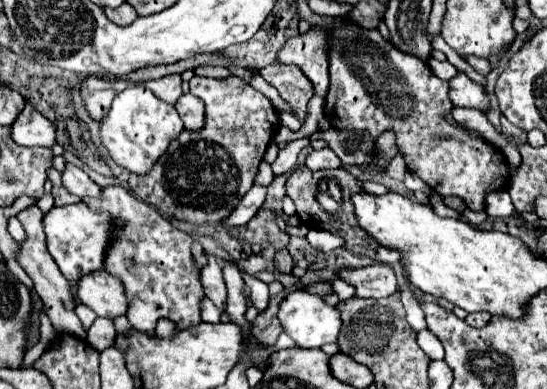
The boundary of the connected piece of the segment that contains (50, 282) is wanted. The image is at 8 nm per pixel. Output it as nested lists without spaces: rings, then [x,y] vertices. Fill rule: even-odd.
[[[37,205],[28,207],[25,211],[18,213],[17,218],[21,222],[21,225],[23,225],[25,233],[27,233],[27,239],[25,239],[25,243],[19,247],[17,259],[19,259],[19,263],[23,265],[23,269],[27,271],[27,275],[33,279],[35,291],[37,291],[39,297],[43,299],[45,313],[47,313],[47,317],[51,319],[53,329],[55,329],[59,335],[63,335],[63,331],[71,331],[71,335],[81,335],[81,339],[85,339],[85,337],[87,337],[87,331],[85,331],[85,327],[81,325],[79,317],[75,315],[75,305],[77,305],[77,301],[75,301],[75,295],[73,295],[73,291],[71,291],[71,285],[69,285],[69,281],[61,275],[59,267],[53,263],[53,259],[51,259],[51,255],[49,255],[49,251],[47,251],[47,247],[45,247],[43,215],[45,215],[45,213],[43,213]]]

